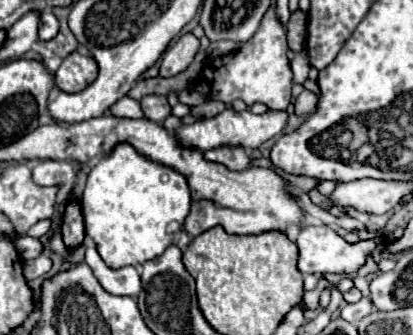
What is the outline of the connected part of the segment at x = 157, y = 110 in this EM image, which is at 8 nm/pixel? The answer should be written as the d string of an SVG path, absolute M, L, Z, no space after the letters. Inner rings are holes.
M155 94L145 96L141 98L141 108L145 118L149 118L151 122L163 122L163 118L171 114L171 106L165 96L155 96Z

